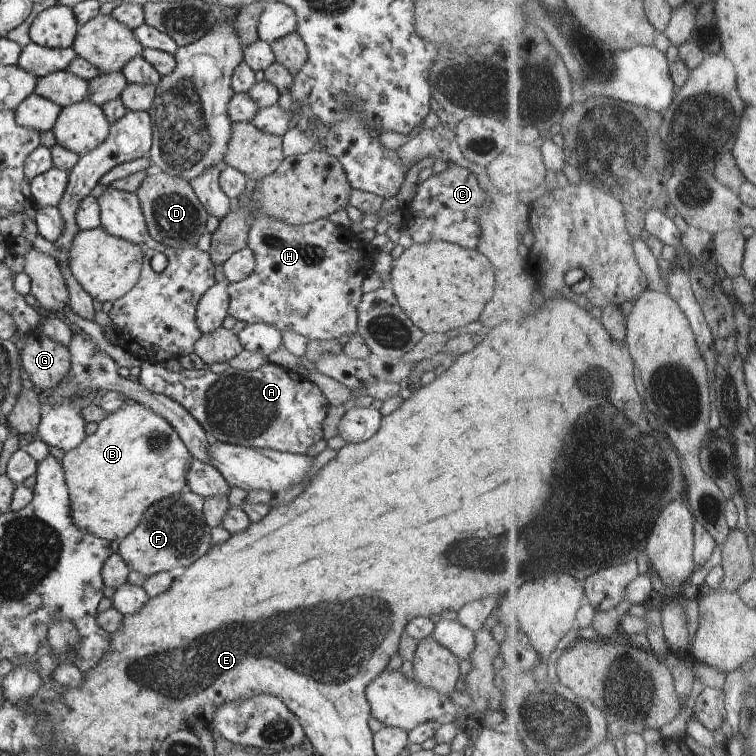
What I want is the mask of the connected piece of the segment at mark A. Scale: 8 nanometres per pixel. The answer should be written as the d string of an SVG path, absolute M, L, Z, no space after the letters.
M143 358L138 376L149 391L168 396L189 410L189 413L203 426L208 437L220 442L258 447L277 451L290 451L304 455L309 446L322 439L322 422L330 407L324 393L308 378L264 359L260 370L251 373L238 372L232 368L216 374L208 369L183 369L180 372L168 371L156 360Z

